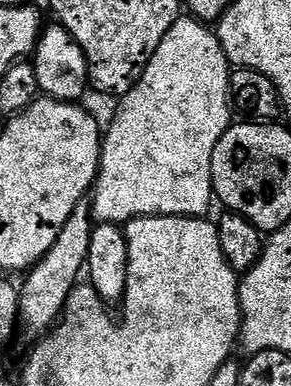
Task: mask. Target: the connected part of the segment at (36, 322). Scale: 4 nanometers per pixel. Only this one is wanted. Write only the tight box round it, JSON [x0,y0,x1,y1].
[18,205,96,339]

